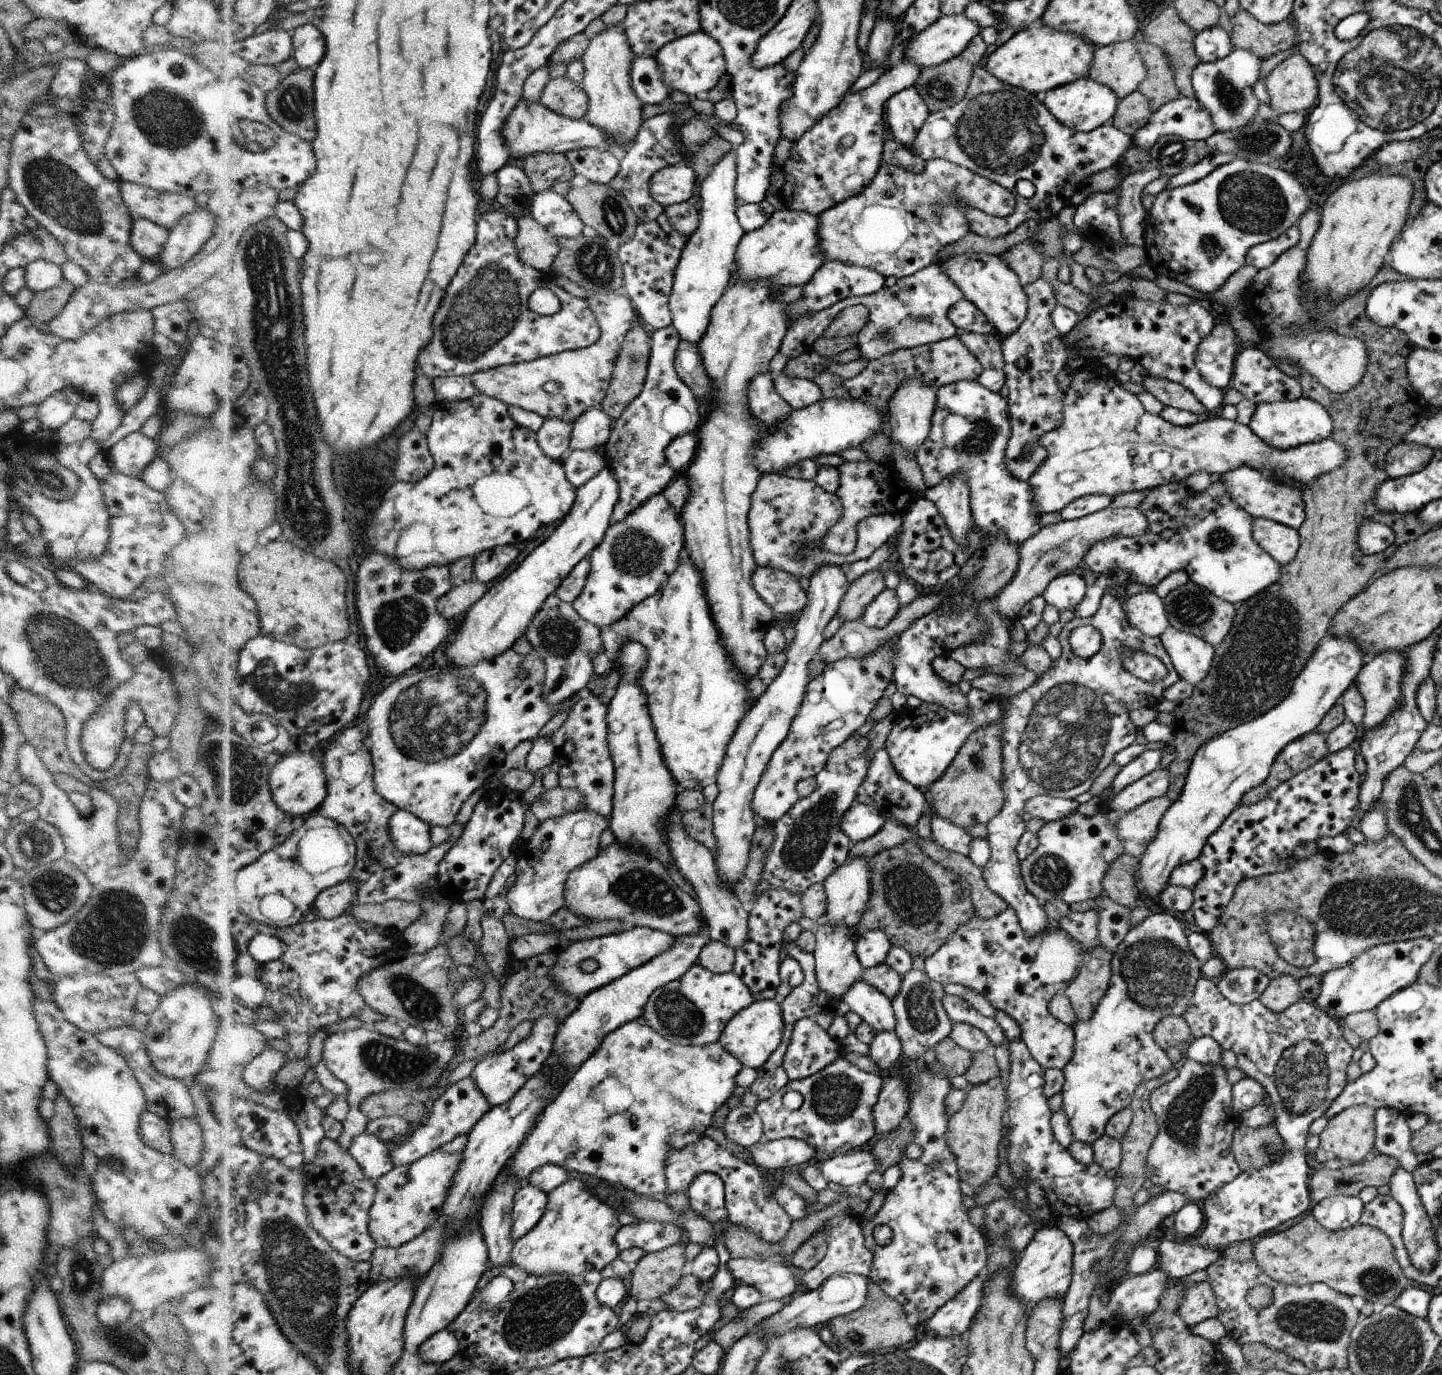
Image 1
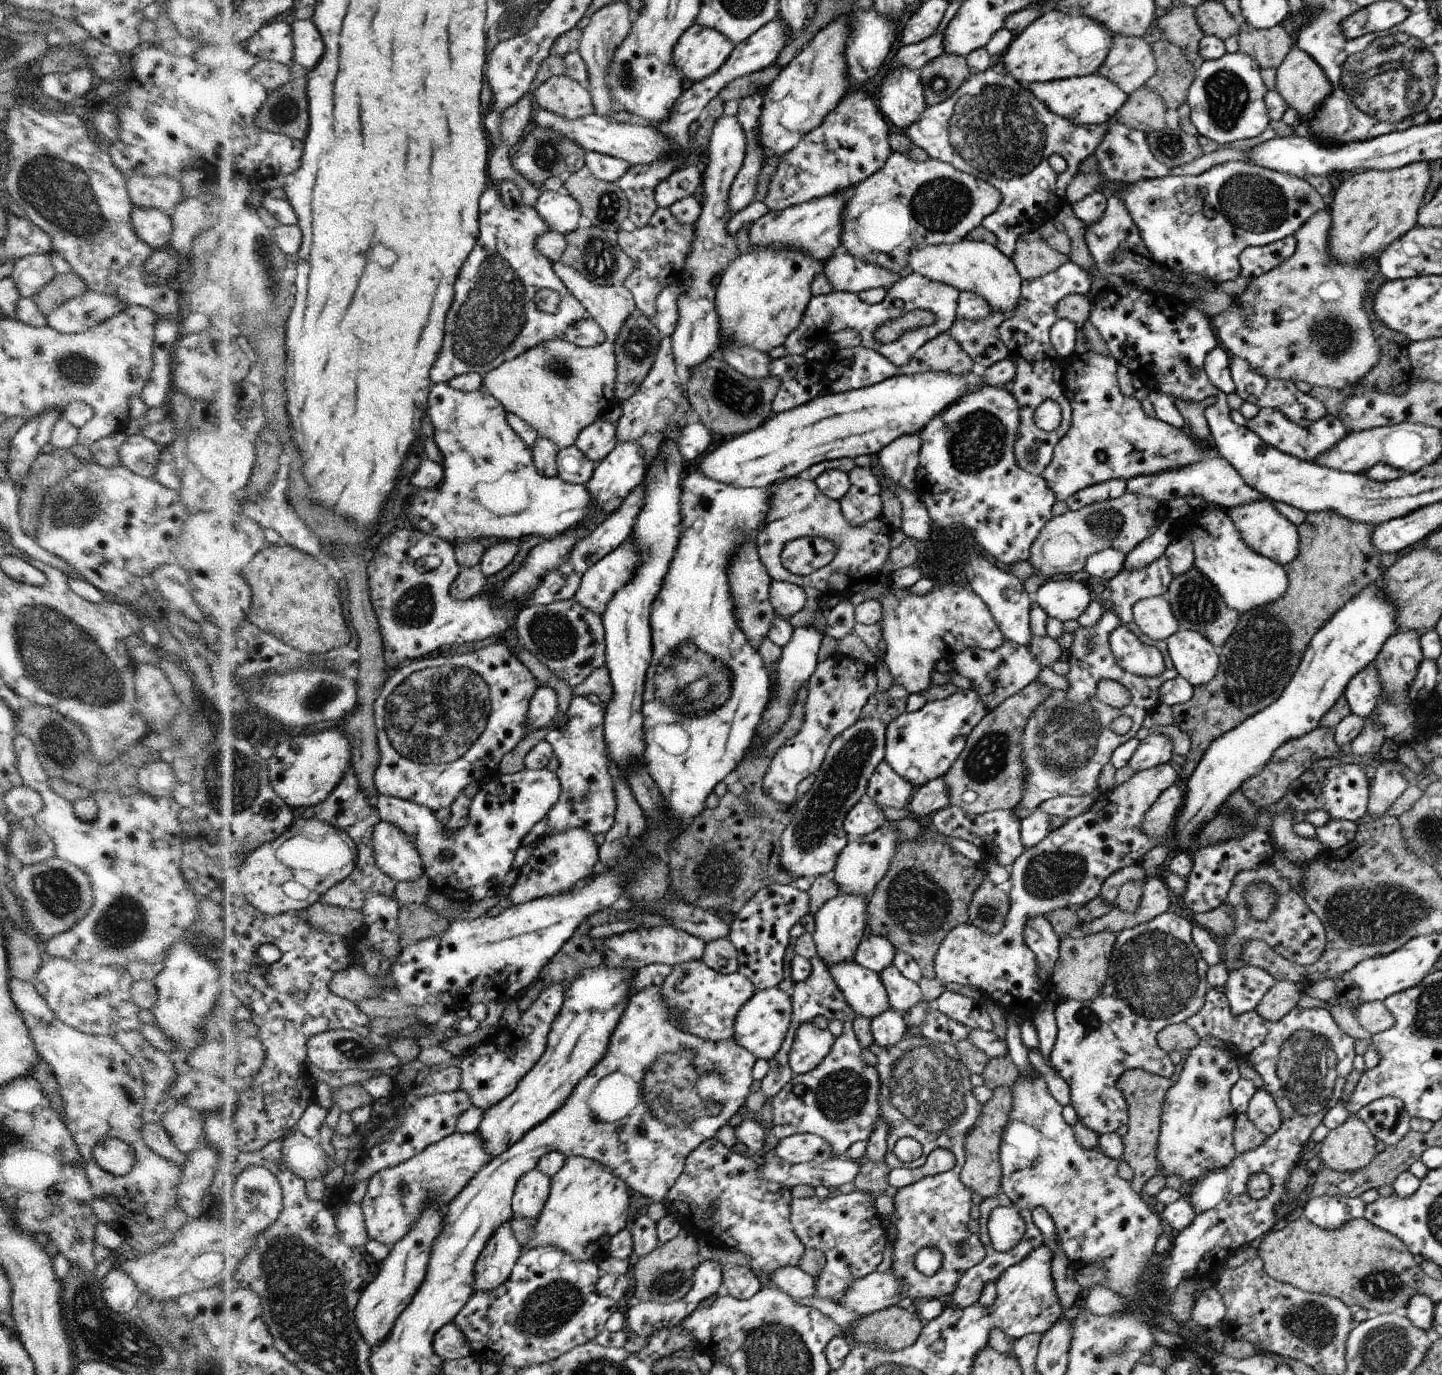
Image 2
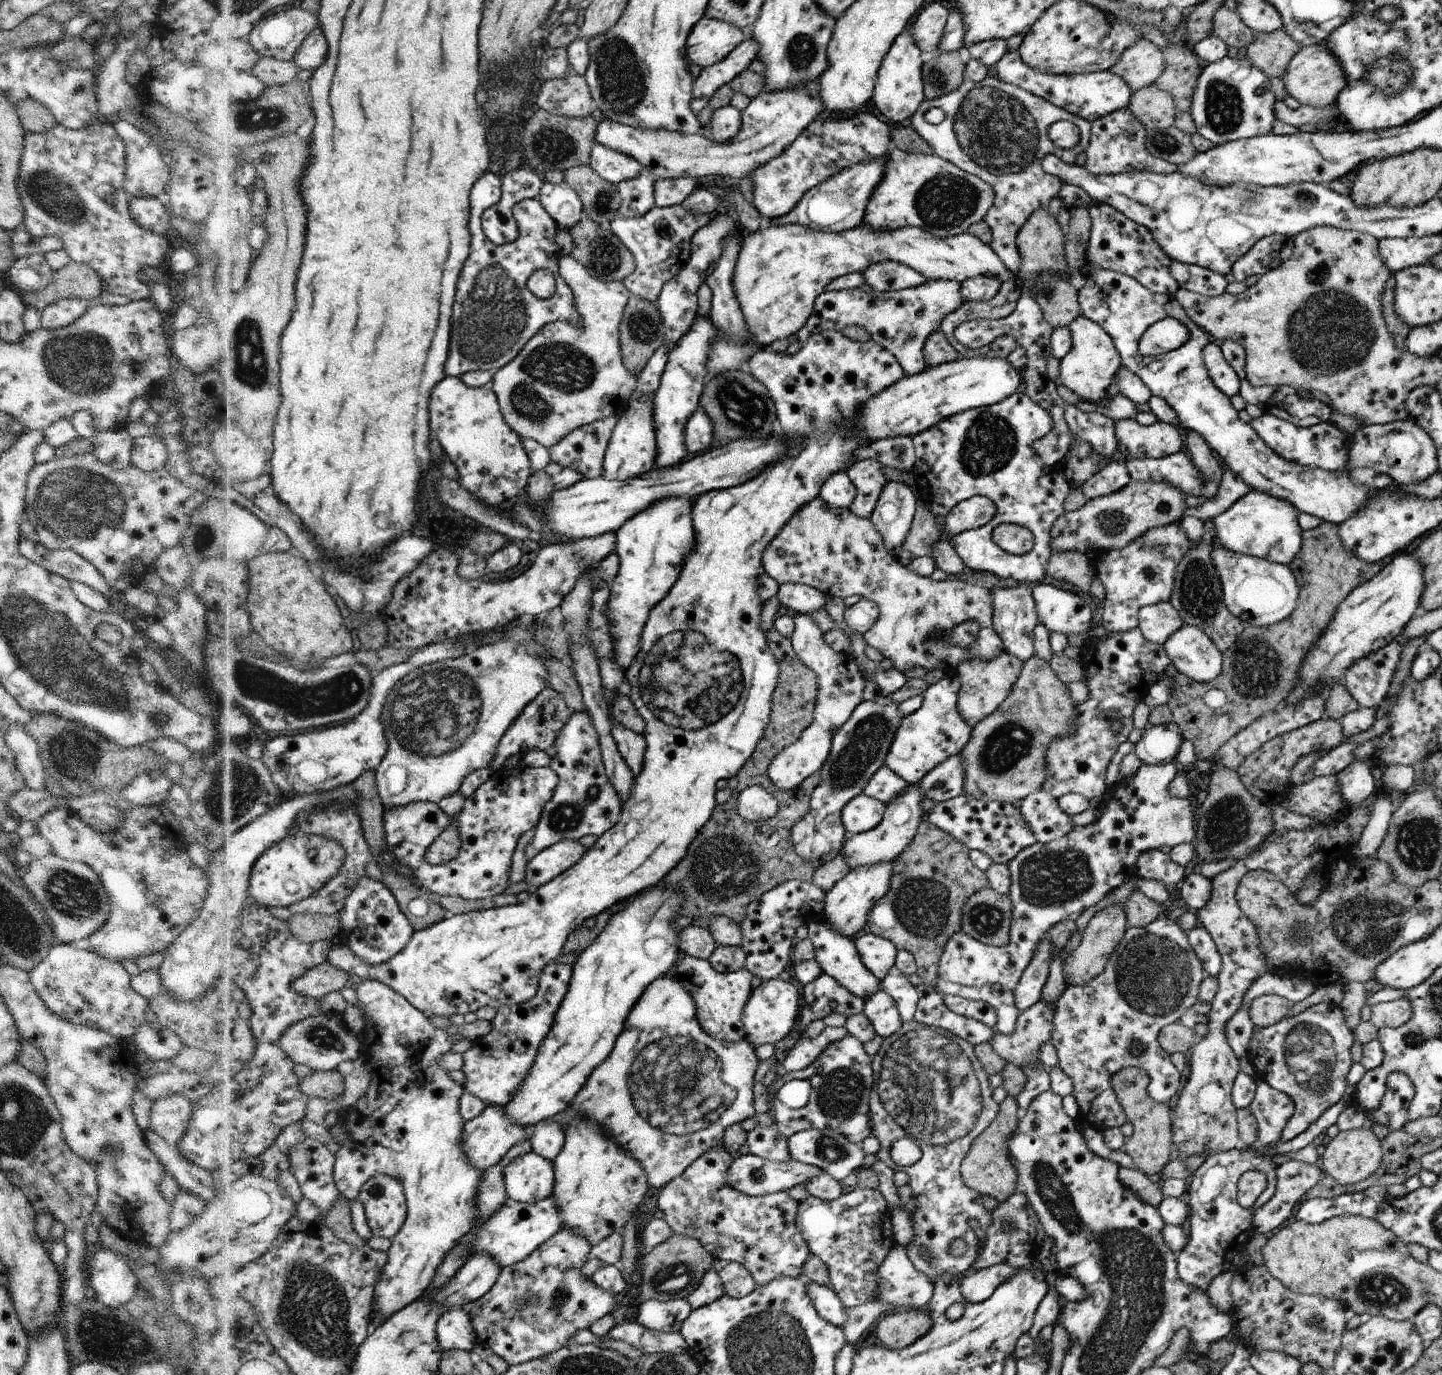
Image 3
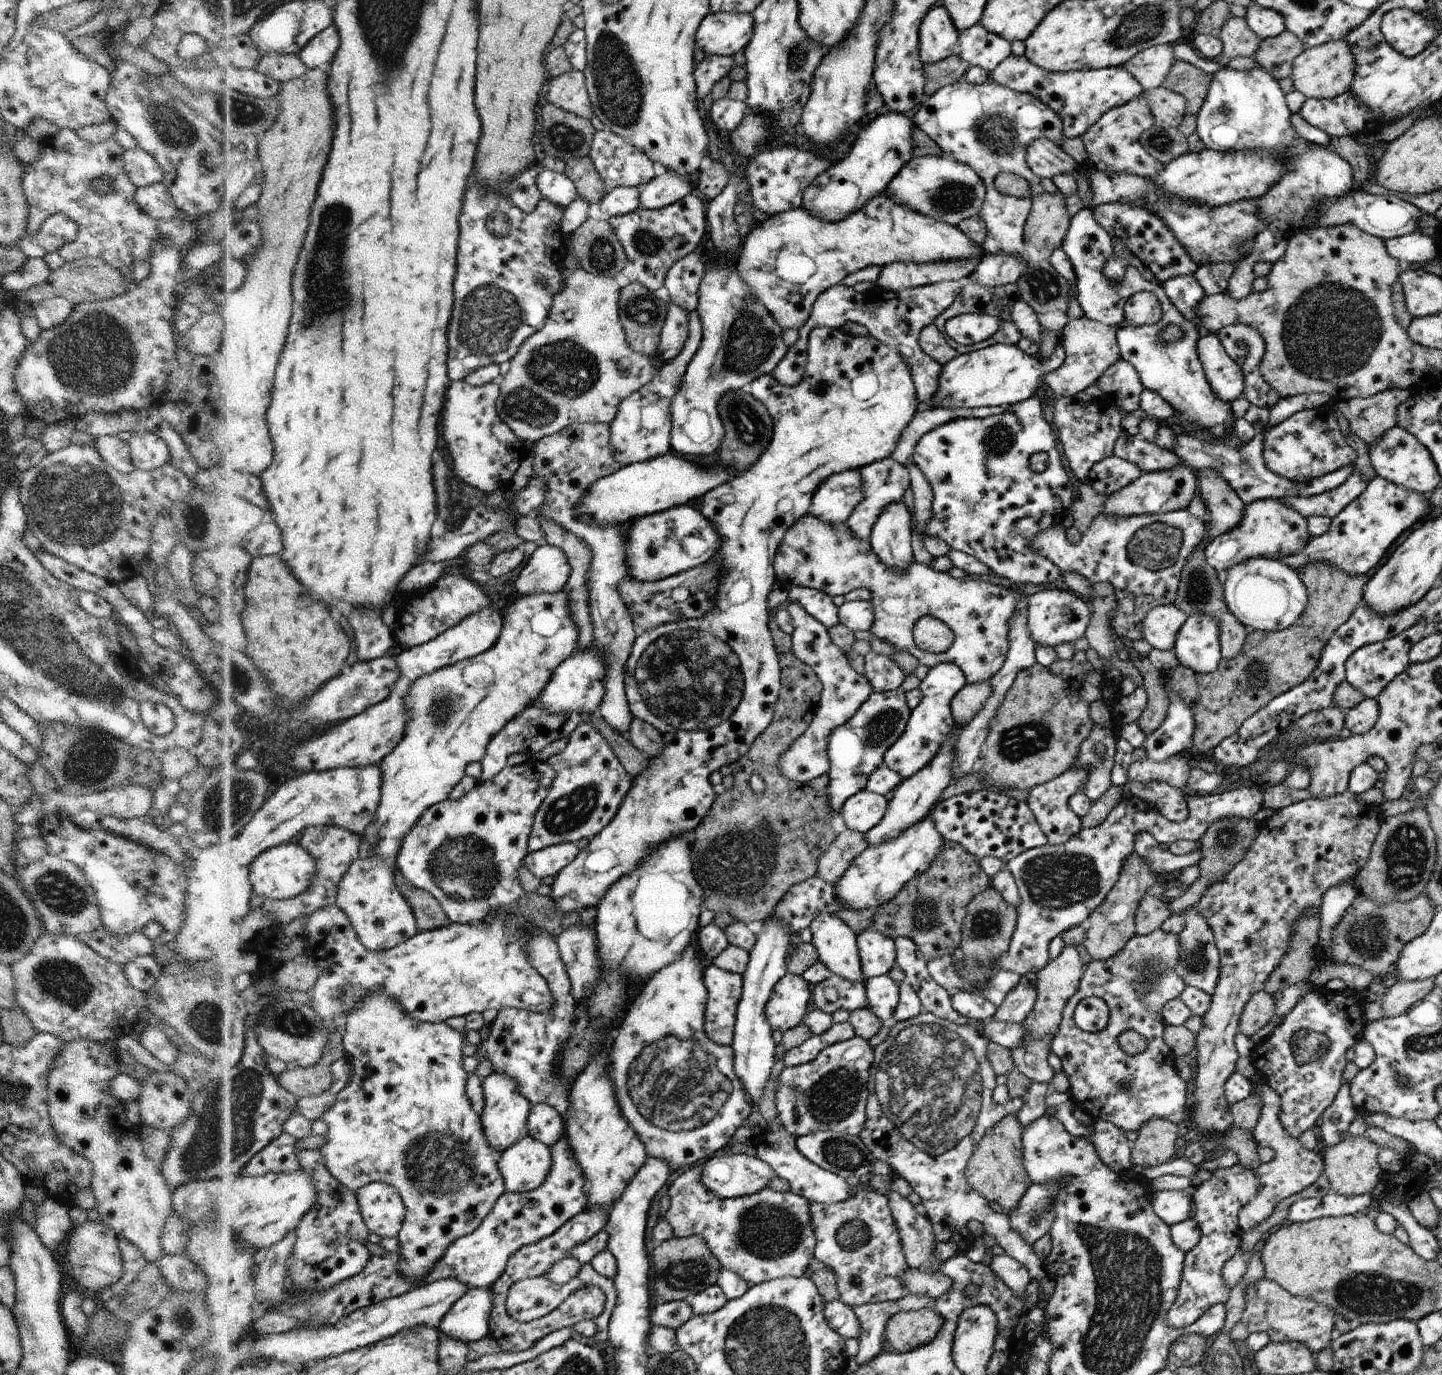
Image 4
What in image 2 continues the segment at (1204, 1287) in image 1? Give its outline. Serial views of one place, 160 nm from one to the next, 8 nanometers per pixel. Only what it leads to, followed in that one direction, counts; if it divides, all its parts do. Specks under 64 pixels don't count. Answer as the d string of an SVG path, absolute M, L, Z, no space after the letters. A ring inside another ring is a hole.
M1214 1285L1204 1289L1195 1299L1192 1320L1204 1328L1220 1327L1225 1314L1223 1298Z

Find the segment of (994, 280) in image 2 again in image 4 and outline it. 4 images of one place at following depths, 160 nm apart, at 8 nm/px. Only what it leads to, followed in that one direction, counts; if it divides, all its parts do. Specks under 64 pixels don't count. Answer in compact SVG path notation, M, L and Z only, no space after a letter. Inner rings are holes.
M884 191L874 197L872 201L869 201L862 209L857 210L850 217L845 218L844 221L840 222L827 223L826 221L820 221L819 218L814 217L809 211L804 210L802 207L789 210L788 213L772 215L771 217L762 217L761 220L757 222L756 226L752 228L751 232L744 237L742 245L740 246L740 251L738 252L735 269L738 271L738 274L741 275L741 279L745 282L747 289L753 293L759 303L762 303L762 306L766 307L766 310L770 311L770 314L773 314L773 317L777 319L777 322L784 330L787 328L800 330L801 326L804 326L806 321L812 316L813 306L816 304L818 296L824 293L825 290L828 290L831 286L843 284L845 278L848 277L849 274L856 273L870 265L882 267L893 262L926 264L949 263L950 261L970 261L971 259L981 261L981 258L984 257L983 253L984 256L986 256L987 252L984 250L984 246L975 243L960 227L938 222L936 219L921 215L918 211L907 209L902 205L897 205Z

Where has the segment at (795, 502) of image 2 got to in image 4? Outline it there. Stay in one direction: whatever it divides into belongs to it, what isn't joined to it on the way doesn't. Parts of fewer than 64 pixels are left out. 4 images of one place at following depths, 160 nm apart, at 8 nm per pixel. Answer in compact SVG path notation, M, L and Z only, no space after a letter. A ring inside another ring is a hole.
M809 512L799 518L785 534L776 554L776 575L778 582L782 582L781 586L787 590L800 585L825 591L831 597L839 594L845 596L856 589L868 589L871 592L870 602L876 611L876 620L870 629L872 636L890 642L903 653L912 653L919 664L924 664L929 669L942 663L954 663L964 671L968 683L991 679L1001 670L1009 649L1008 620L1014 612L1015 604L1020 600L1017 593L1000 585L982 580L955 579L948 573L938 572L933 567L915 561L903 571L889 567L878 558L869 539L858 538L847 523L827 523ZM924 615L941 620L955 634L955 639L945 651L929 653L916 646L913 628L916 621Z

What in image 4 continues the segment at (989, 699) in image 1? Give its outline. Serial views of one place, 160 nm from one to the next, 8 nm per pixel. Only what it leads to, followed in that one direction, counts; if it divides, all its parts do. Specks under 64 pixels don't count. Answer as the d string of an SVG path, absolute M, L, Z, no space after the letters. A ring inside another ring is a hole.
M942 663L929 670L919 685L922 700L912 711L901 738L885 753L884 764L890 767L890 770L897 771L905 780L934 762L934 758L942 750L943 743L949 735L955 734L957 721L953 717L952 700L967 683L966 674L954 663Z

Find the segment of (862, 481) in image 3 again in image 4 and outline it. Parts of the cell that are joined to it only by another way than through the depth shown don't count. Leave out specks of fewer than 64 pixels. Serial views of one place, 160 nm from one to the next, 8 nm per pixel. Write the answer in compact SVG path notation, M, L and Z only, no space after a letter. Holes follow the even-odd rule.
M890 457L863 466L860 469L860 473L865 497L857 508L853 510L846 523L858 538L868 539L871 535L873 524L876 522L881 510L891 502L900 501L911 482L908 469Z

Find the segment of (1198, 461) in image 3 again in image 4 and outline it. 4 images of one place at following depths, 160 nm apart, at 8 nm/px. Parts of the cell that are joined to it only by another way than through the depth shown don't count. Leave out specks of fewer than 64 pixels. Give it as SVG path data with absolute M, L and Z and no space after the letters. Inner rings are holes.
M1216 469L1196 471L1198 496L1203 498L1208 510L1207 519L1211 527L1203 541L1195 549L1205 548L1216 536L1238 526L1242 520L1245 504L1238 498L1236 491Z

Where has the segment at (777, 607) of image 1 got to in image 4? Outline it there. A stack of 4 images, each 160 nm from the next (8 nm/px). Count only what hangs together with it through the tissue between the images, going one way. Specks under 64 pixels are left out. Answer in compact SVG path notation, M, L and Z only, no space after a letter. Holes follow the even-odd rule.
M793 586L789 590L788 600L798 603L804 610L809 611L818 622L826 625L826 628L836 626L840 622L838 607L834 605L832 597L825 591L812 587Z

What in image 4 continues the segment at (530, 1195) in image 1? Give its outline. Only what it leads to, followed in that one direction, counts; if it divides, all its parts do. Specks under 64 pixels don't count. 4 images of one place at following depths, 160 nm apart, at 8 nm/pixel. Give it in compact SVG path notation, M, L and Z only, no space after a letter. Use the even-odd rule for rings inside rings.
M530 1136L501 1152L500 1171L506 1193L526 1193L542 1185L553 1166L552 1150Z

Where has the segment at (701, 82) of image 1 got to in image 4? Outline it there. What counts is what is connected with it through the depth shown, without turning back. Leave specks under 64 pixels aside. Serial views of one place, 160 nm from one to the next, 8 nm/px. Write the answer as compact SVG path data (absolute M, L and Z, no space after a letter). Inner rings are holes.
M710 12L697 30L697 45L705 56L734 55L753 38L754 20L748 13Z

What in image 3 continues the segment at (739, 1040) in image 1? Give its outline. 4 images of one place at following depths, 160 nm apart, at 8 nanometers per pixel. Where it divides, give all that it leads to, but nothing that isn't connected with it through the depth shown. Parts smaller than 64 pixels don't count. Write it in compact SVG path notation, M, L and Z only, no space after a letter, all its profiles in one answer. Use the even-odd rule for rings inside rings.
M776 977L769 981L759 982L752 990L752 996L749 997L748 1004L744 1008L742 1022L746 1040L756 1047L780 1042L792 1032L792 1028L799 1021L801 1003L800 985L796 981L784 982Z

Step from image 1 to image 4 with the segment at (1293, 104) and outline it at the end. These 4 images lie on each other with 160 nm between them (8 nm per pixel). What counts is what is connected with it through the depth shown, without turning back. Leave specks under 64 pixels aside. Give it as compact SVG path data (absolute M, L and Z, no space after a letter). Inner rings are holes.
M1340 39L1325 42L1315 48L1306 48L1293 62L1290 77L1296 91L1300 91L1306 98L1330 100L1349 90L1356 76L1356 66L1352 46Z

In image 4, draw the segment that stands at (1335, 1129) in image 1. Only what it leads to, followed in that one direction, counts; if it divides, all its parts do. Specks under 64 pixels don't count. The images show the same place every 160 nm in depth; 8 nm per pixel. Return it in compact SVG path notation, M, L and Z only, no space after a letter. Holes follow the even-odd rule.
M1350 1134L1334 1146L1323 1146L1321 1153L1325 1164L1325 1175L1328 1177L1332 1192L1347 1197L1370 1194L1376 1186L1378 1178L1383 1174L1378 1165L1380 1150L1381 1147L1366 1134L1357 1136Z

